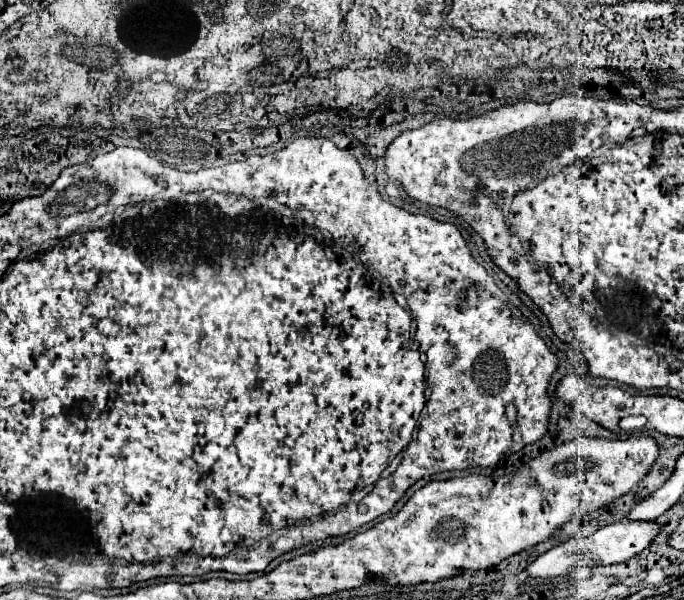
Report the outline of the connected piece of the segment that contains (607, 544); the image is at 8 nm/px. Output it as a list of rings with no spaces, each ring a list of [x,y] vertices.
[[[635,520],[615,522],[615,524],[599,528],[595,534],[591,534],[587,538],[571,538],[555,548],[551,548],[543,556],[539,556],[533,564],[529,564],[527,572],[533,578],[553,578],[553,576],[571,574],[579,566],[607,566],[607,564],[625,562],[625,560],[641,554],[647,546],[651,546],[655,536],[661,534],[661,528],[663,526],[657,522],[635,522]]]

